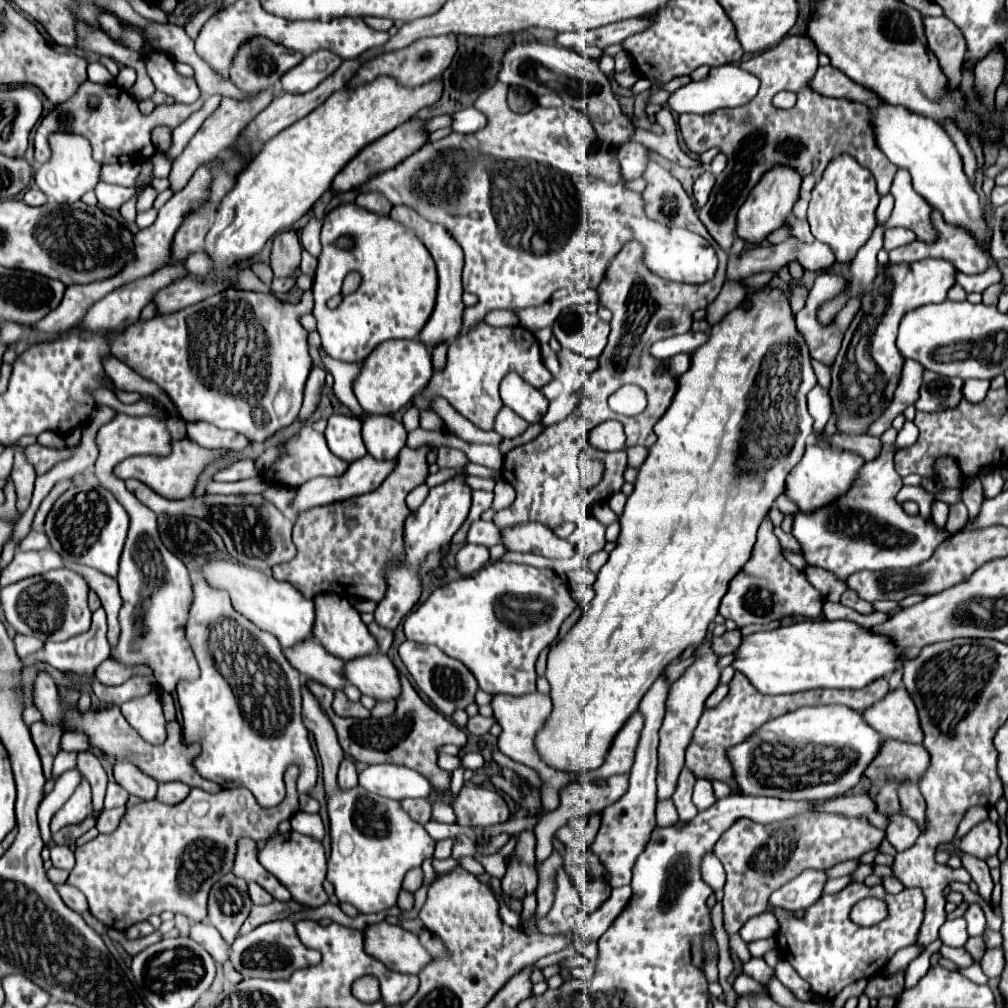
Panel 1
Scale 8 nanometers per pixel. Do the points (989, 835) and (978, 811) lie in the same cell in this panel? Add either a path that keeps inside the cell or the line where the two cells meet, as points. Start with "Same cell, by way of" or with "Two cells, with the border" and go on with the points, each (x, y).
Two cells, with the border (955, 841), (962, 840), (973, 826), (989, 819)

